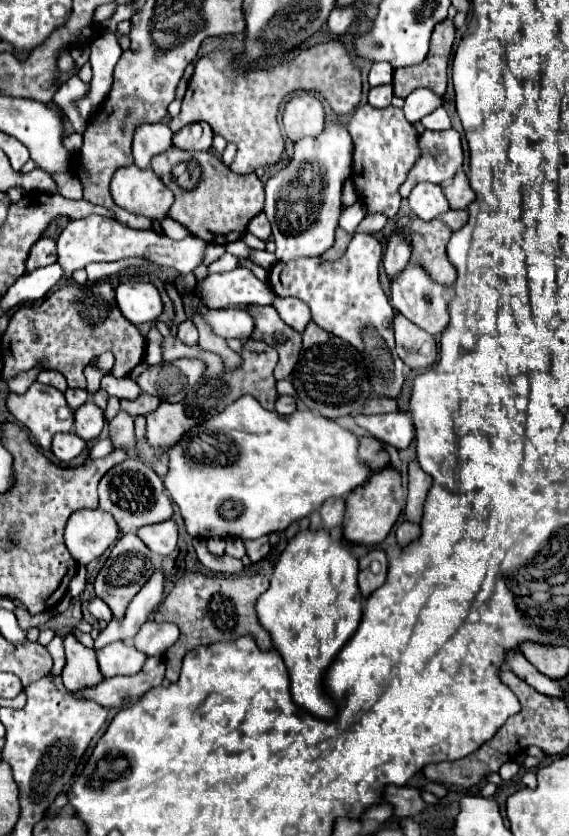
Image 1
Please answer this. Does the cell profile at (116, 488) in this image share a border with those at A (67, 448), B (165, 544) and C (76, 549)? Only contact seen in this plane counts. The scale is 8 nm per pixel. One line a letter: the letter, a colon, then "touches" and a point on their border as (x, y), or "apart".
A: apart
B: touches (151, 523)
C: touches (113, 518)

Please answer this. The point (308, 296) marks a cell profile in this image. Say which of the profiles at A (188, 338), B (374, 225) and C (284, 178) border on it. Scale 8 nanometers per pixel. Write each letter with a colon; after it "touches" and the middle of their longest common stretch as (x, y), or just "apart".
A: apart
B: touches (365, 233)
C: touches (299, 257)

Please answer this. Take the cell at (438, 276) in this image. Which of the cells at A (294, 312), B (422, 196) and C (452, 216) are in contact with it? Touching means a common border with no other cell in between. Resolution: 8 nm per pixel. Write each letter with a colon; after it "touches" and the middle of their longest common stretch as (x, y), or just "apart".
A: apart
B: touches (424, 219)
C: touches (445, 225)

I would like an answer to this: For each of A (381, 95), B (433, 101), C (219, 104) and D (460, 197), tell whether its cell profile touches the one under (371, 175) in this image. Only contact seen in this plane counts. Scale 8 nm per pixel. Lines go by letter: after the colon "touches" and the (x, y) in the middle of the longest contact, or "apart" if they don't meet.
A: touches (378, 107)
B: touches (405, 117)
C: touches (353, 110)
D: apart

